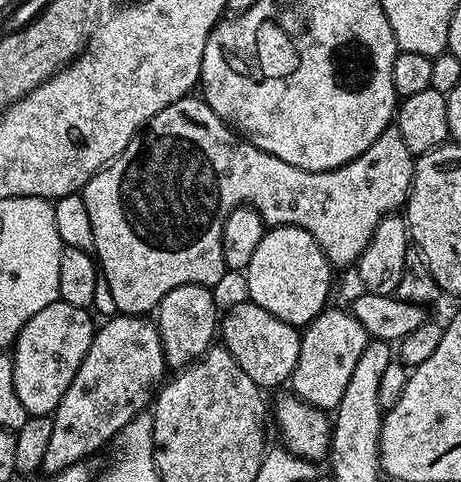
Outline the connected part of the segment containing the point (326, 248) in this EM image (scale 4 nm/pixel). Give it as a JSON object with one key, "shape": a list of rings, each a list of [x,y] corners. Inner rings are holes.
{"shape":[[[187,96],[181,98],[172,104],[168,104],[168,108],[164,108],[153,120],[146,123],[124,148],[124,152],[120,152],[120,156],[116,156],[108,165],[97,170],[88,180],[88,184],[82,187],[80,191],[84,204],[88,208],[88,217],[91,220],[92,236],[94,237],[92,250],[100,267],[101,281],[104,283],[105,289],[106,286],[110,289],[110,298],[114,301],[115,311],[118,314],[136,314],[139,316],[146,316],[157,311],[160,300],[164,300],[164,296],[168,296],[168,292],[172,292],[172,288],[180,288],[180,284],[217,287],[217,282],[222,277],[227,277],[228,274],[224,264],[224,252],[222,251],[224,220],[238,206],[251,206],[253,210],[260,212],[260,216],[266,222],[267,227],[295,226],[296,228],[304,228],[304,232],[308,232],[314,237],[316,244],[320,244],[320,248],[327,260],[330,261],[331,267],[353,267],[364,252],[364,248],[368,248],[368,244],[381,222],[405,207],[406,197],[410,195],[410,185],[414,179],[414,159],[415,155],[410,153],[408,144],[404,144],[404,136],[400,136],[397,128],[388,128],[380,136],[376,136],[376,140],[372,140],[370,147],[360,156],[356,156],[356,160],[352,160],[340,168],[321,170],[320,172],[296,168],[292,164],[284,164],[284,160],[256,148],[245,137],[239,136],[231,127],[227,126],[223,118],[216,116],[216,112],[212,112],[210,105],[201,97]]]}

